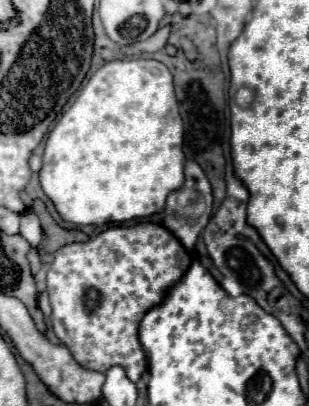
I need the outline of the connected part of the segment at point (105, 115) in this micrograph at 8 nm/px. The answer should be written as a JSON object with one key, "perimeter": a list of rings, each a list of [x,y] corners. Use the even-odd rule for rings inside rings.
{"perimeter":[[[122,59],[100,67],[74,105],[50,131],[40,185],[54,201],[62,219],[76,225],[122,223],[148,217],[164,209],[166,197],[184,183],[184,125],[178,113],[172,75],[168,67],[154,59]]]}

